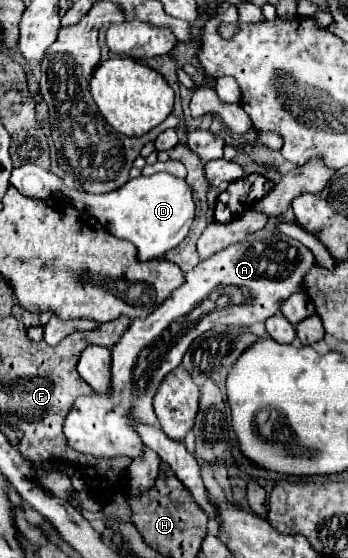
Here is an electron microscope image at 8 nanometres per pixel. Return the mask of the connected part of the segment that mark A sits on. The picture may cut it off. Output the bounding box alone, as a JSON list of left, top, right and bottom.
[63,228,315,458]

